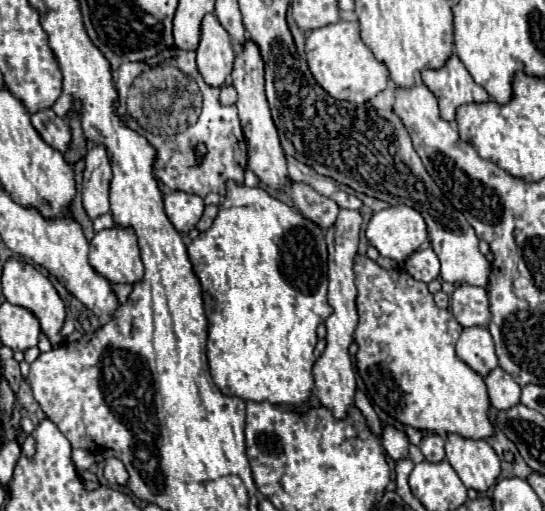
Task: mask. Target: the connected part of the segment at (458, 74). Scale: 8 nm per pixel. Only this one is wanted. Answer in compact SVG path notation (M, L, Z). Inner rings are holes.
M452 56L442 70L422 72L422 80L438 98L440 116L452 124L456 120L456 108L460 108L460 104L490 100L488 92L472 80L470 72L464 68L458 56Z

